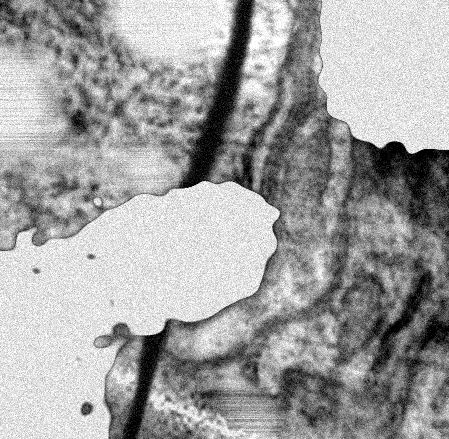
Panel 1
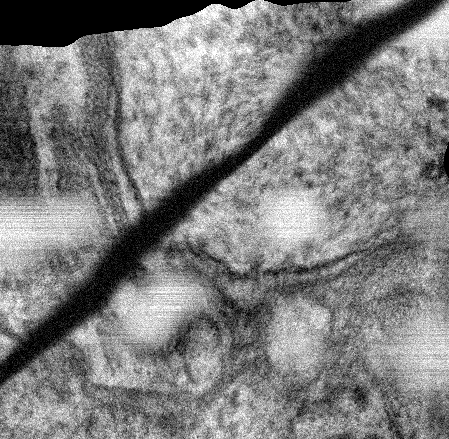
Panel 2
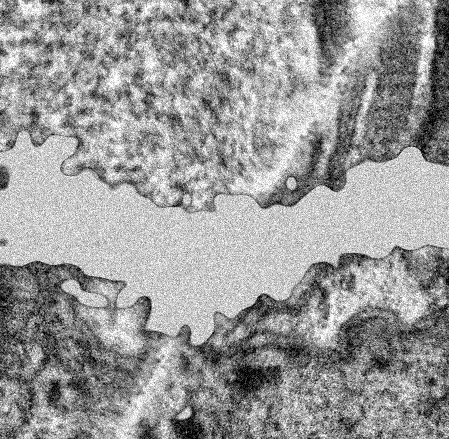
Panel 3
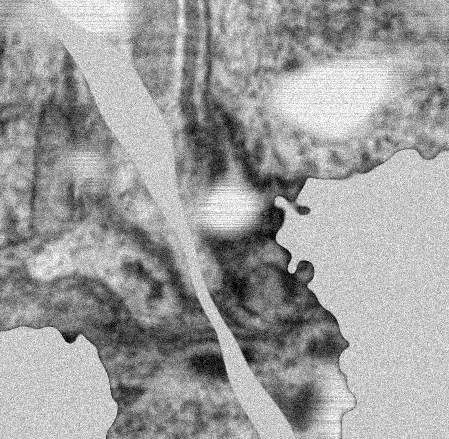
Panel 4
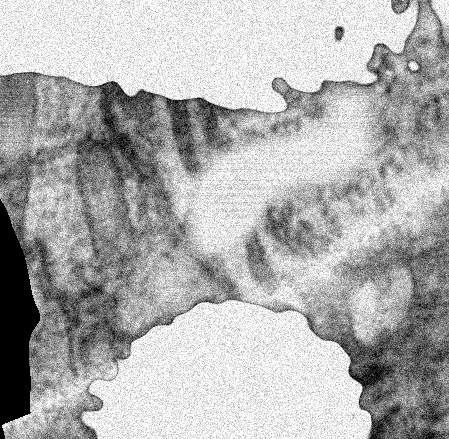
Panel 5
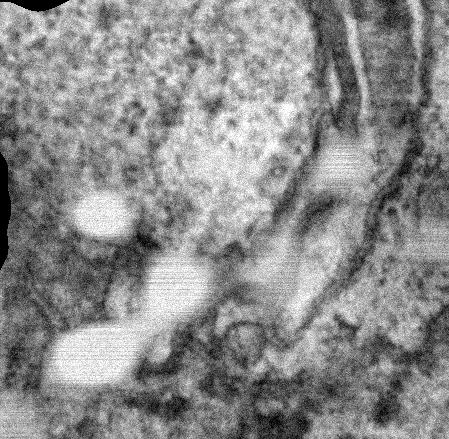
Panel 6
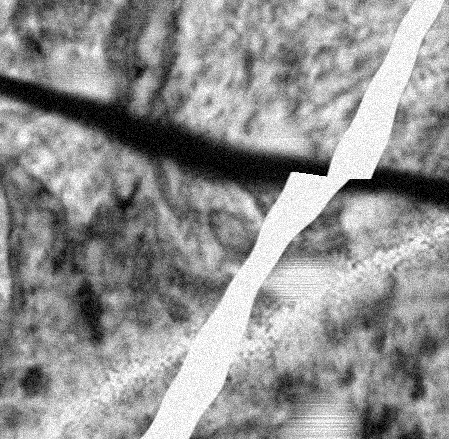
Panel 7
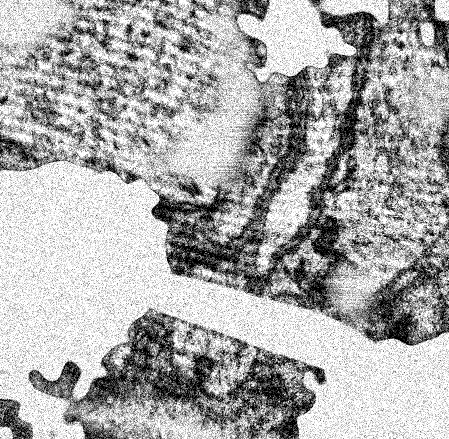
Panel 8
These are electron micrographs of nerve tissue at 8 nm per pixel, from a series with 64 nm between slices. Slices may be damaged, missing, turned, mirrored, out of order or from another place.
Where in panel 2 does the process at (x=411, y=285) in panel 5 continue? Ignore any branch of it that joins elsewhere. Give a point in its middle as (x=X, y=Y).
(x=296, y=333)

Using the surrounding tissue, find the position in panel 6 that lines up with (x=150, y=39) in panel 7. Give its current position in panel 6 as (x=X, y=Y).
(x=332, y=86)

